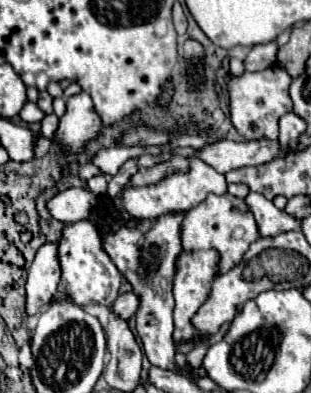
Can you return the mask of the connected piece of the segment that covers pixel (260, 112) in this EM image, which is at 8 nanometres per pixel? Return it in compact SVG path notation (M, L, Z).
M269 67L257 73L243 73L241 77L229 79L229 111L231 111L231 123L237 129L237 133L247 141L259 141L259 139L277 139L279 135L279 119L293 109L291 97L289 97L289 85L291 77L285 69Z

